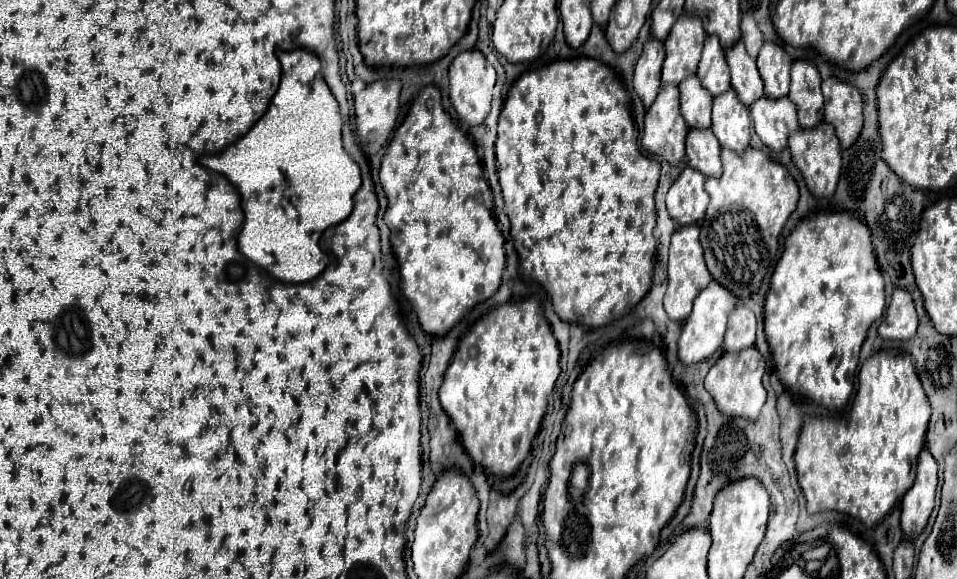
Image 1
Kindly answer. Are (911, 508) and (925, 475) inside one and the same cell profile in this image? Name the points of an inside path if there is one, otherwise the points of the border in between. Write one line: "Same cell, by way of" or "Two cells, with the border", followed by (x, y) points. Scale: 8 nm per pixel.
Same cell, by way of (917, 491)

